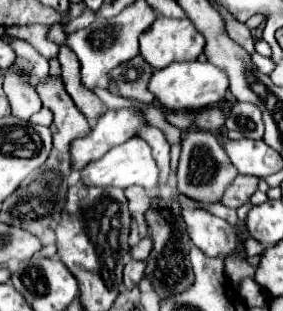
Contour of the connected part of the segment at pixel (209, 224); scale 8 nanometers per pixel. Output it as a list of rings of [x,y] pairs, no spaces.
[[[182,209],[186,231],[196,247],[200,247],[208,257],[218,253],[230,255],[238,247],[238,233],[224,219],[214,217],[204,209]]]

